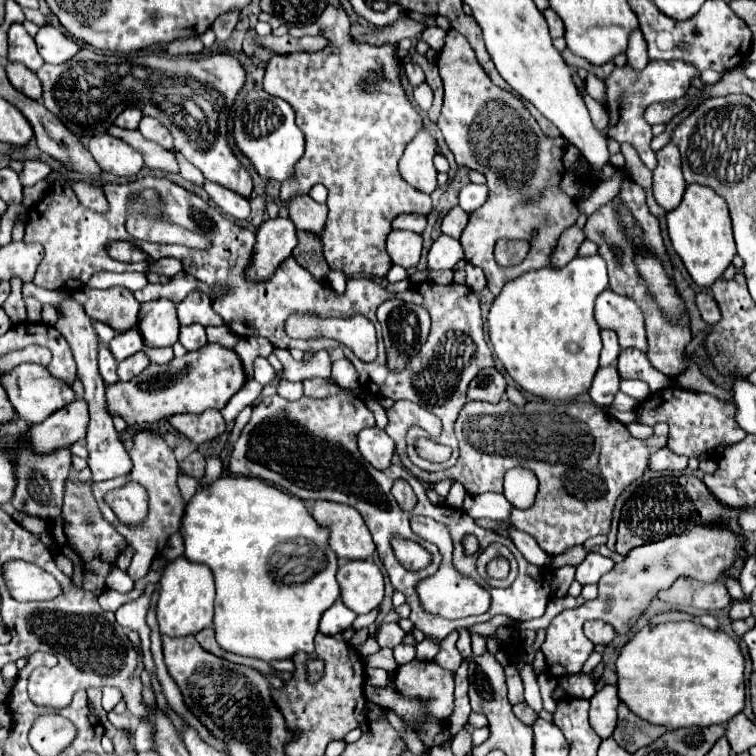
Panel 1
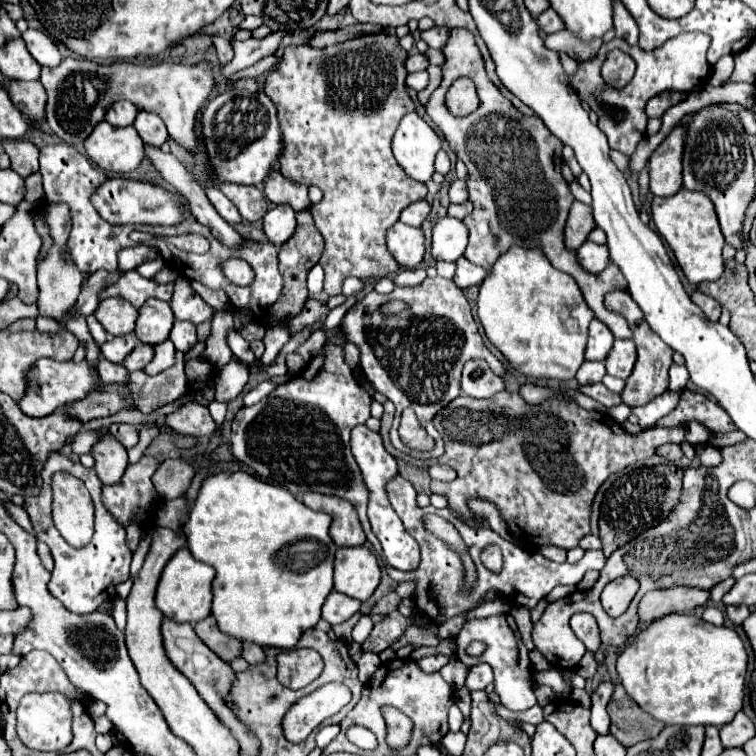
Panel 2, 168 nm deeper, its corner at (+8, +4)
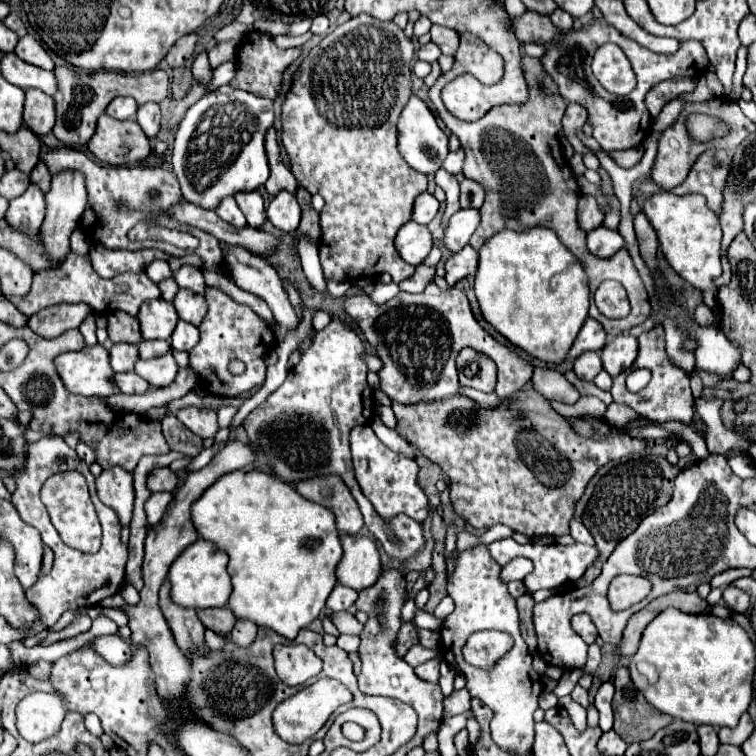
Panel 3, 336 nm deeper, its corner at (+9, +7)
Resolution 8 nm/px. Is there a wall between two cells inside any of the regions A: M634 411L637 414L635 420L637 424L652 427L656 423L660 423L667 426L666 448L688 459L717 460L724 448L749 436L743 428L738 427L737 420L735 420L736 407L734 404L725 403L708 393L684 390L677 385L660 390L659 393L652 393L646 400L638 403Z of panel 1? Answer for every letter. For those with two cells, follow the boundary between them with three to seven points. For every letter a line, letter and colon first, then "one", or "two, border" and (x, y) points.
A: one

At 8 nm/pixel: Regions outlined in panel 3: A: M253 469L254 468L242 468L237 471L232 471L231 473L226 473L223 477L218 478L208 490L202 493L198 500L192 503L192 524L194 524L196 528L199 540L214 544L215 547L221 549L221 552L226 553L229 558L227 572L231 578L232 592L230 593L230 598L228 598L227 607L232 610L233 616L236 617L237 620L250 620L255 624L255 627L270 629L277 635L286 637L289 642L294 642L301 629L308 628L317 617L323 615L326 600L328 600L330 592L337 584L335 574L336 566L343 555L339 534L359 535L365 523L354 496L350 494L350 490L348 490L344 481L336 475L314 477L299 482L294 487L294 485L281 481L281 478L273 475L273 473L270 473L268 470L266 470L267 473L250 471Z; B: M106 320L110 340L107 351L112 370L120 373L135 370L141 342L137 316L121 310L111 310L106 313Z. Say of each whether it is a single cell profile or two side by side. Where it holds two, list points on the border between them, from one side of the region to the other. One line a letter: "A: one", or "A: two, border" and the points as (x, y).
A: two, border (295, 486), (295, 489), (305, 498), (318, 502), (333, 512), (336, 530), (339, 533)
B: two, border (110, 343), (131, 342), (138, 344)

